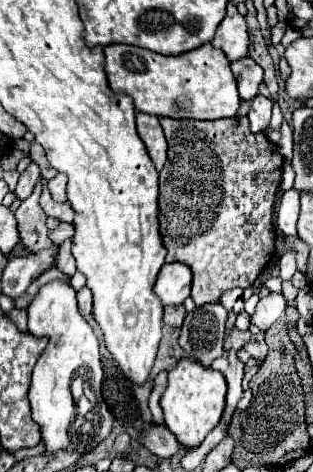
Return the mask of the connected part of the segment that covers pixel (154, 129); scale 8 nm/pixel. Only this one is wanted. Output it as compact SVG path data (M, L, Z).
M137 113L137 131L149 151L151 161L155 163L155 169L161 171L161 167L167 161L167 141L161 131L159 119L147 113Z

